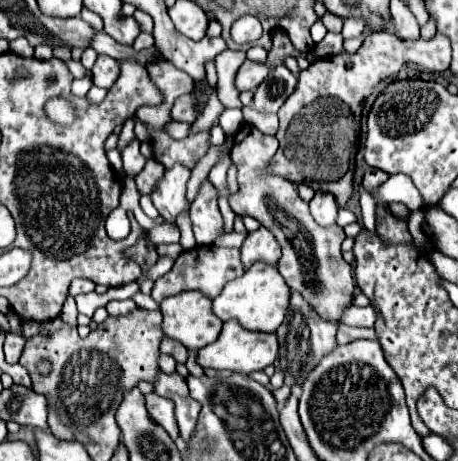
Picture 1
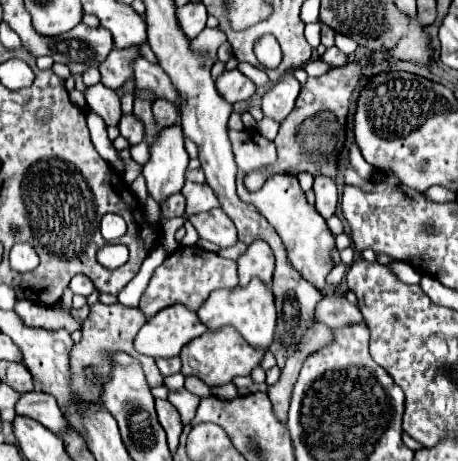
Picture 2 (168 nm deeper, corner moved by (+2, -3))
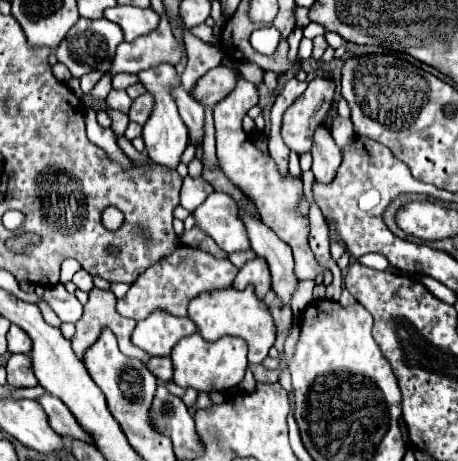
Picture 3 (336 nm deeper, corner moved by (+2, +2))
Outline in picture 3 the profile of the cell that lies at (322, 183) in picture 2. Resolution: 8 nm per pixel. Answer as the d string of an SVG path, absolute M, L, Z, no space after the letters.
M320 127L320 131L316 131L314 137L314 147L312 147L312 173L316 177L318 183L328 185L328 181L332 181L336 177L336 171L342 163L342 155L328 131L328 127Z

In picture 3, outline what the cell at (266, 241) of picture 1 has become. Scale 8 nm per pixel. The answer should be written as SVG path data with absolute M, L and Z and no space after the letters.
M254 257L244 263L244 267L238 271L234 279L234 289L244 289L246 285L256 287L256 295L262 299L266 291L270 289L270 271L268 263L262 257Z

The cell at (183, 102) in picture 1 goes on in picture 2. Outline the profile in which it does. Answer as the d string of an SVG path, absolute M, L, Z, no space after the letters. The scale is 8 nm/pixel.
M156 100L152 104L152 114L154 114L154 122L158 128L178 124L178 108L176 108L176 104L172 104L168 100Z

